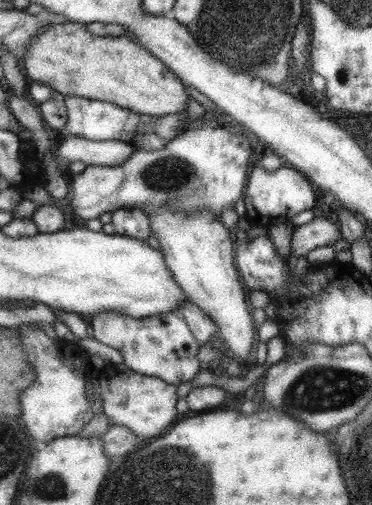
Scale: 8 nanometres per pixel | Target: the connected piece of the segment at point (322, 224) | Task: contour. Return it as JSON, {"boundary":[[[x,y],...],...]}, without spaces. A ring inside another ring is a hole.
{"boundary":[[[314,219],[306,225],[295,227],[290,243],[290,255],[306,257],[312,249],[334,245],[340,239],[343,237],[332,221]]]}

